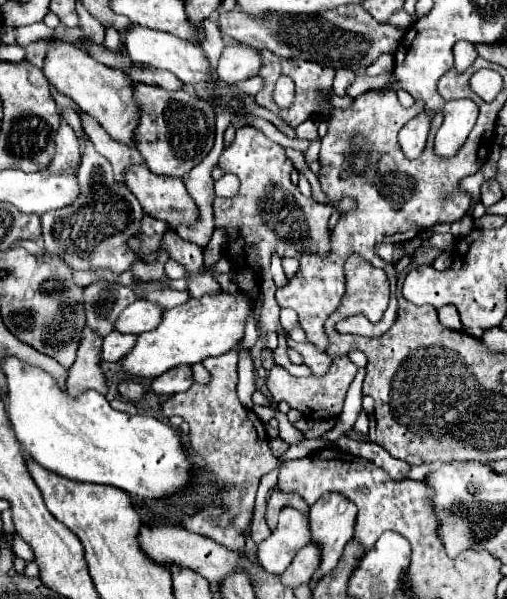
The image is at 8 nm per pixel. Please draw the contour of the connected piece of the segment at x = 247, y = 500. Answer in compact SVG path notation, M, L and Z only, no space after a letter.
M230 350L218 358L206 358L202 362L206 370L212 374L208 386L192 384L190 390L182 394L174 394L164 406L164 416L176 414L182 416L190 424L190 444L192 450L202 454L206 460L206 470L216 478L216 484L222 488L216 502L212 502L204 512L196 516L184 516L180 522L202 536L208 536L222 546L244 554L244 528L252 520L254 498L258 490L260 478L276 468L276 456L268 448L268 434L264 424L252 410L246 410L236 396L236 382L238 382L238 354Z

